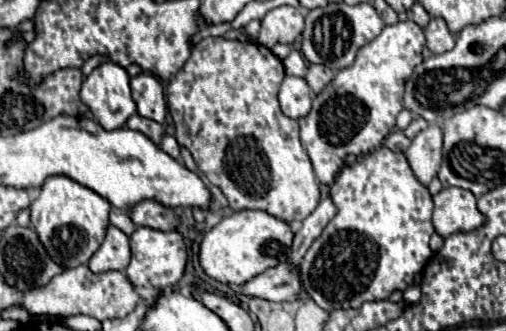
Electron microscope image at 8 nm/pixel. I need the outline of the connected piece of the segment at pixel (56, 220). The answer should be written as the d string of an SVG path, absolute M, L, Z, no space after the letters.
M49 176L39 190L39 196L31 204L31 226L37 230L45 250L57 264L77 268L87 264L101 246L109 226L109 210L111 204L97 192L67 176Z

